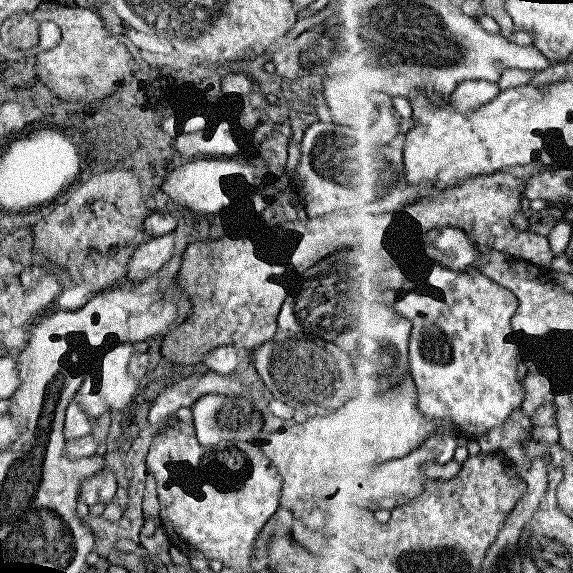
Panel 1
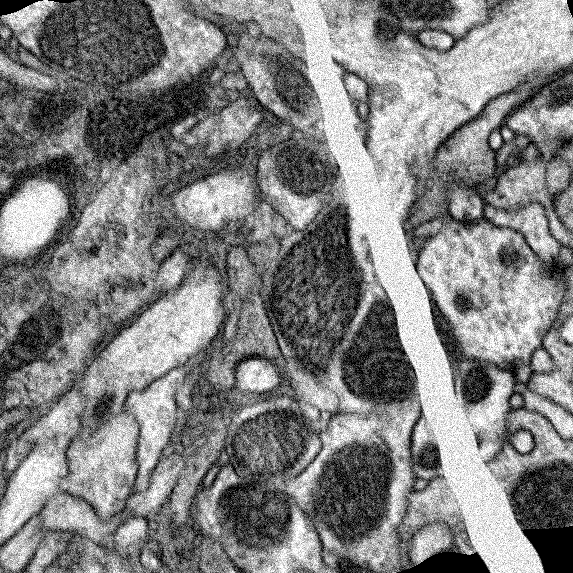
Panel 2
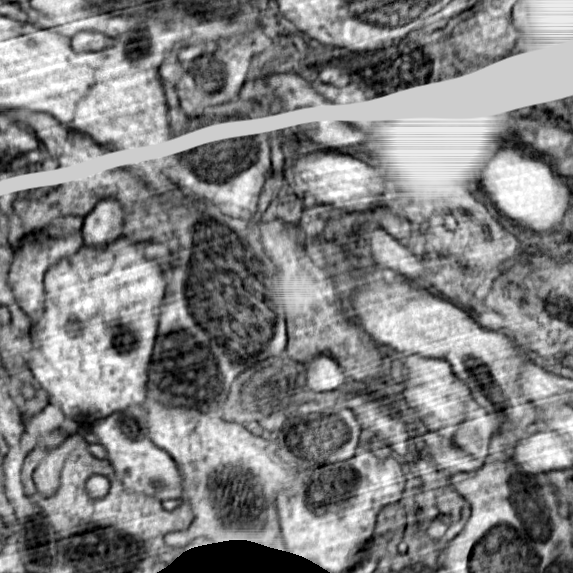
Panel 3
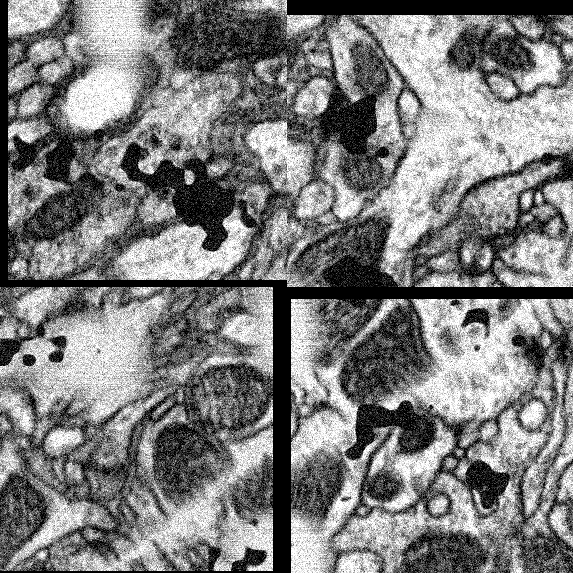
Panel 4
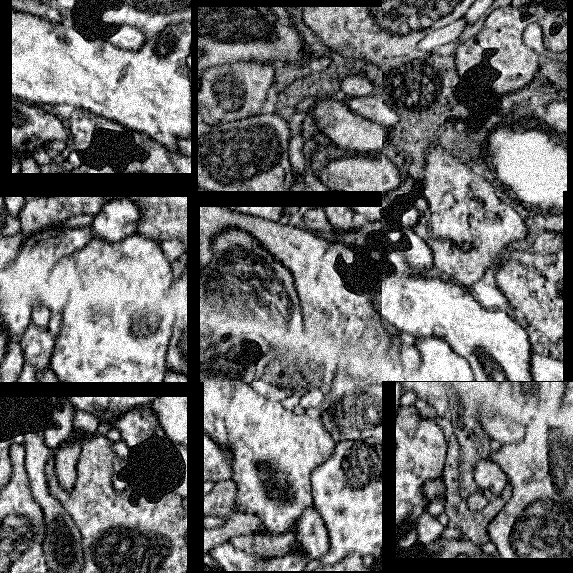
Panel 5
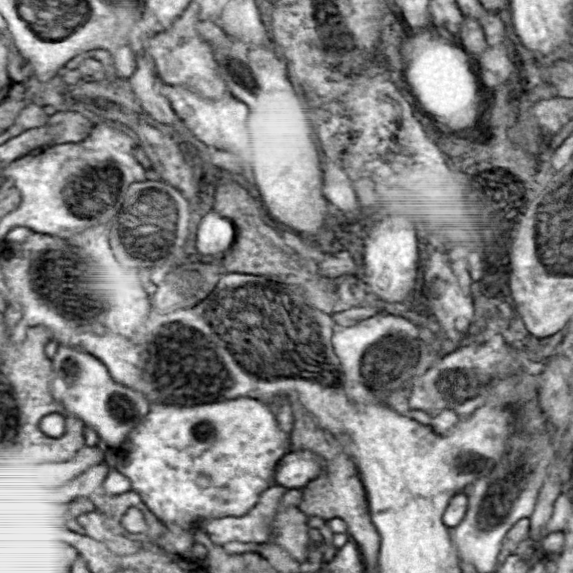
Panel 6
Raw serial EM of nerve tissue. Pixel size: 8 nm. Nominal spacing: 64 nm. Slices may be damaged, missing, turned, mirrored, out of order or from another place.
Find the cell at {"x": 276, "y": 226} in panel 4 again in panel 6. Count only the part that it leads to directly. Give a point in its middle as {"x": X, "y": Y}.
{"x": 340, "y": 263}

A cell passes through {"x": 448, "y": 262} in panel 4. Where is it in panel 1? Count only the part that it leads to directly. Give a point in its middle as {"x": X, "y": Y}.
{"x": 391, "y": 278}

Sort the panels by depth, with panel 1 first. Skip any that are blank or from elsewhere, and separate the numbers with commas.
1, 5, 3, 6, 2, 4

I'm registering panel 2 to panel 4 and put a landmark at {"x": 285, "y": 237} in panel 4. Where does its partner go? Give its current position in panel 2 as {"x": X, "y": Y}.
{"x": 254, "y": 285}

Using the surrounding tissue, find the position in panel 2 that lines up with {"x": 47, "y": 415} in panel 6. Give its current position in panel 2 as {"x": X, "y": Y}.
{"x": 515, "y": 450}

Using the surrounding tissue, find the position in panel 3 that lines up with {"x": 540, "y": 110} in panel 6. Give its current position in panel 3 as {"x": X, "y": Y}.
{"x": 495, "y": 34}

